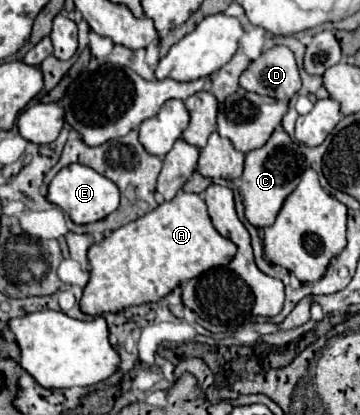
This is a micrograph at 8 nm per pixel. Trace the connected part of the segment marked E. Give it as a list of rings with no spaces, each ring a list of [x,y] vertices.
[[[71,164],[63,168],[49,184],[47,200],[55,206],[59,206],[75,224],[89,224],[103,220],[119,206],[119,188],[105,176],[97,174],[93,168],[83,164]]]

